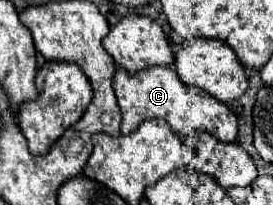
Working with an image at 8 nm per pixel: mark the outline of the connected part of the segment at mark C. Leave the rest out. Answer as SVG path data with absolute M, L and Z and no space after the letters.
M168 65L142 69L134 75L130 75L124 67L118 67L114 73L114 91L116 91L118 107L122 111L120 131L124 135L132 133L138 127L138 123L144 119L162 117L180 137L186 137L192 131L208 131L220 141L236 141L236 133L238 133L236 115L224 103L212 99L212 95L208 95L204 89L190 87L184 81L180 81L176 71Z

